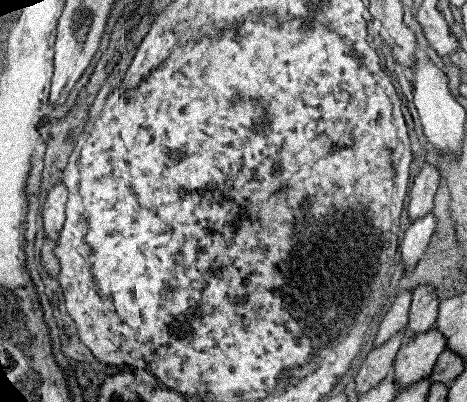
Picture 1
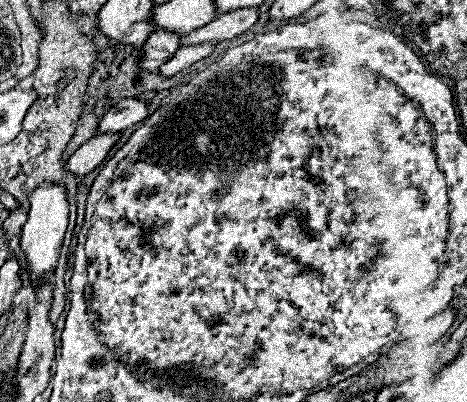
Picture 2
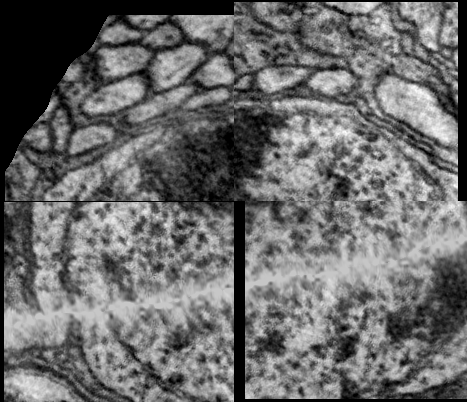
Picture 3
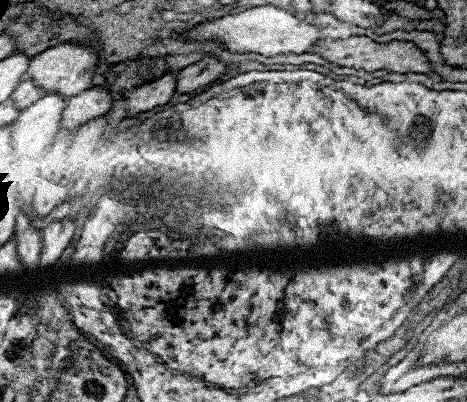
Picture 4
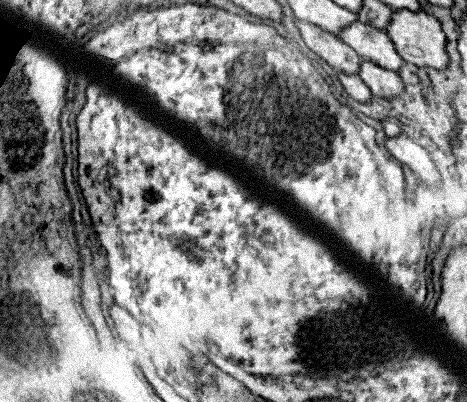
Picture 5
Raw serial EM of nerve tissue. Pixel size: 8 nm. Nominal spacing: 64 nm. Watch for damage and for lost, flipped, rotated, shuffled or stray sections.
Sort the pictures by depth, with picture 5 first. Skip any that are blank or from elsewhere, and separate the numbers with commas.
5, 3, 2, 1, 4

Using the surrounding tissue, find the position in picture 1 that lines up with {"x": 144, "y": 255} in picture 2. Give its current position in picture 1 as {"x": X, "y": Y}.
{"x": 333, "y": 117}

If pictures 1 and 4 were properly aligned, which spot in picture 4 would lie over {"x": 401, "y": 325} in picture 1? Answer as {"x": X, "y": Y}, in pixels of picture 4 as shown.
{"x": 86, "y": 121}

